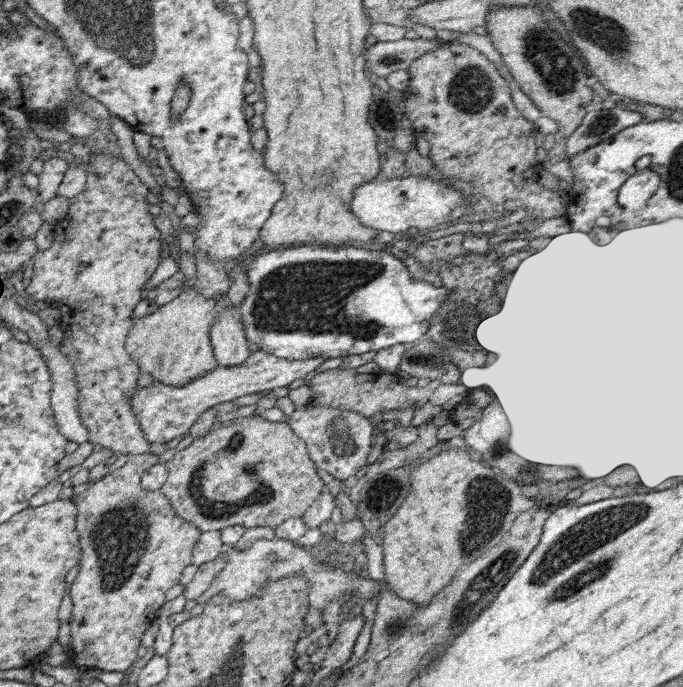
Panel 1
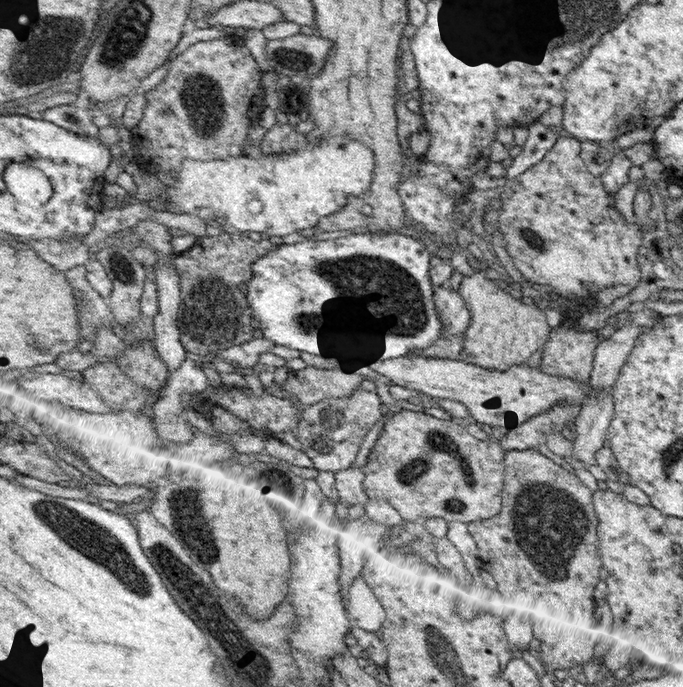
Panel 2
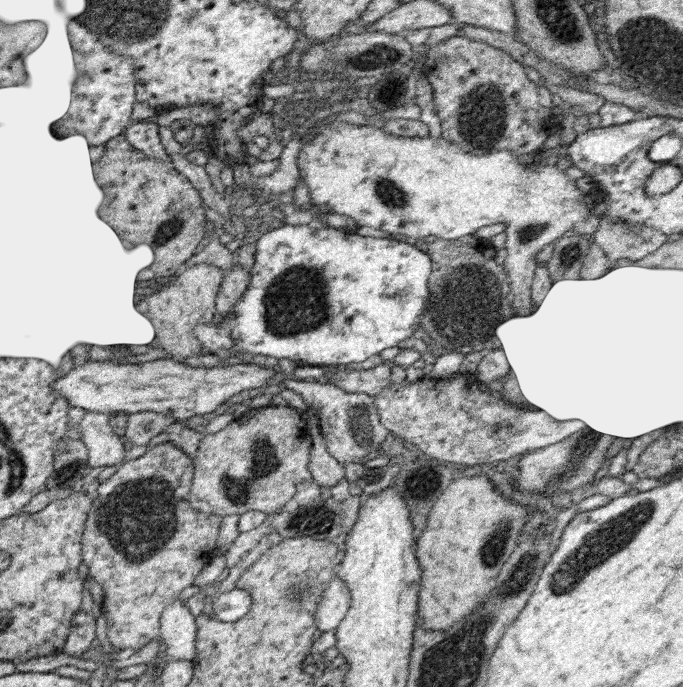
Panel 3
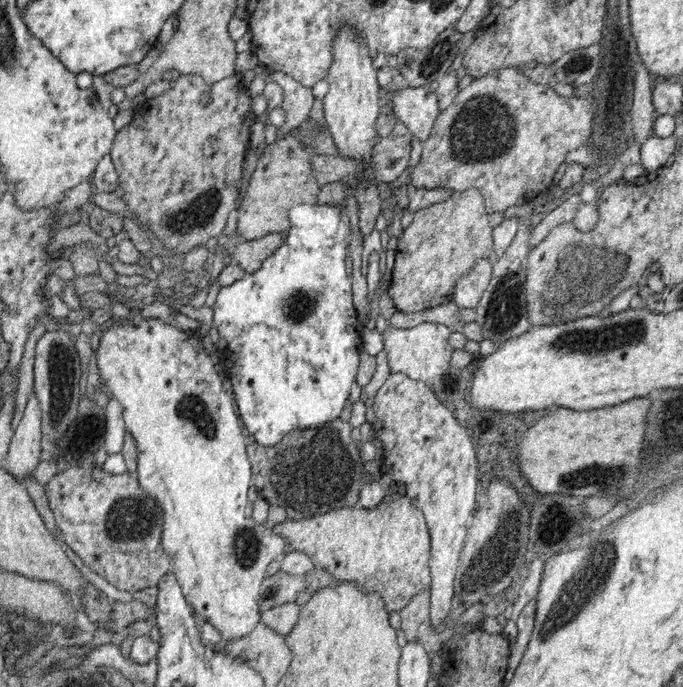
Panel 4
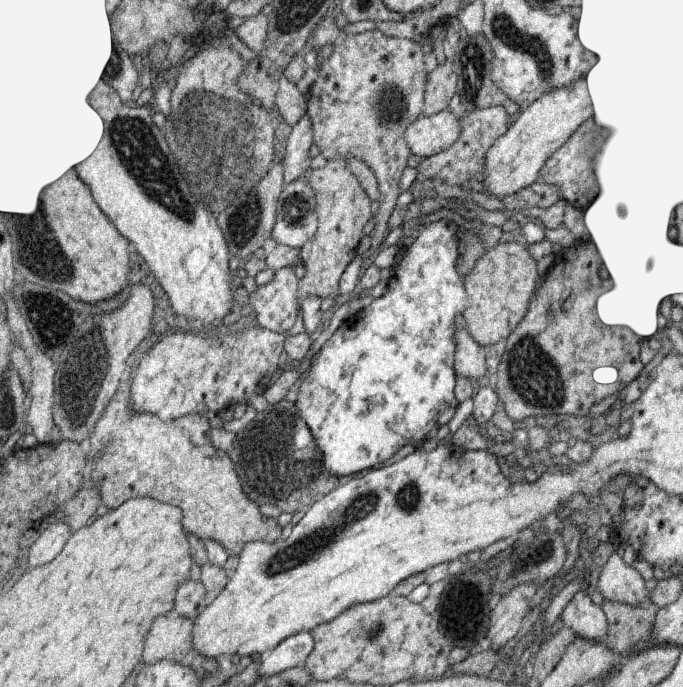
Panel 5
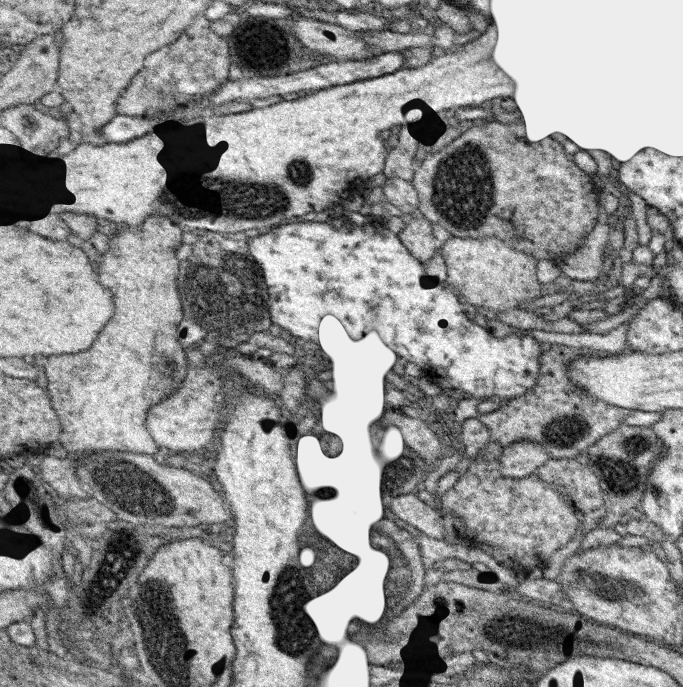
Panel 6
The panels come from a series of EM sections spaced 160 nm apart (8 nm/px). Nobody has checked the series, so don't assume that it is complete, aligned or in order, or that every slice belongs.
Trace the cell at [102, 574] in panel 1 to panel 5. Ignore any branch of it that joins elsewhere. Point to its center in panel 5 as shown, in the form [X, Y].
[369, 90]

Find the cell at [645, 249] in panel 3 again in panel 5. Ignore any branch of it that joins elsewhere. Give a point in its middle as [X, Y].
[171, 635]

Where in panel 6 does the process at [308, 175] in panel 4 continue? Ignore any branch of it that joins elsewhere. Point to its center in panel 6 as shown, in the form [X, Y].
[487, 272]

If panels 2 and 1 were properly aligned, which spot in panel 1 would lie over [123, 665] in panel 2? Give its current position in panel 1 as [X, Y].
[563, 664]

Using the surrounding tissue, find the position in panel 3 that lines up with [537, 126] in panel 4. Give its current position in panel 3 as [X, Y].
[149, 564]

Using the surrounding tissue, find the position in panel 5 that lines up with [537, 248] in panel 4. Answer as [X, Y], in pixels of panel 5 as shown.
[267, 139]

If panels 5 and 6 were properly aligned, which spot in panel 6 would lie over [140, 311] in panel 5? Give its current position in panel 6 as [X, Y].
[205, 494]

